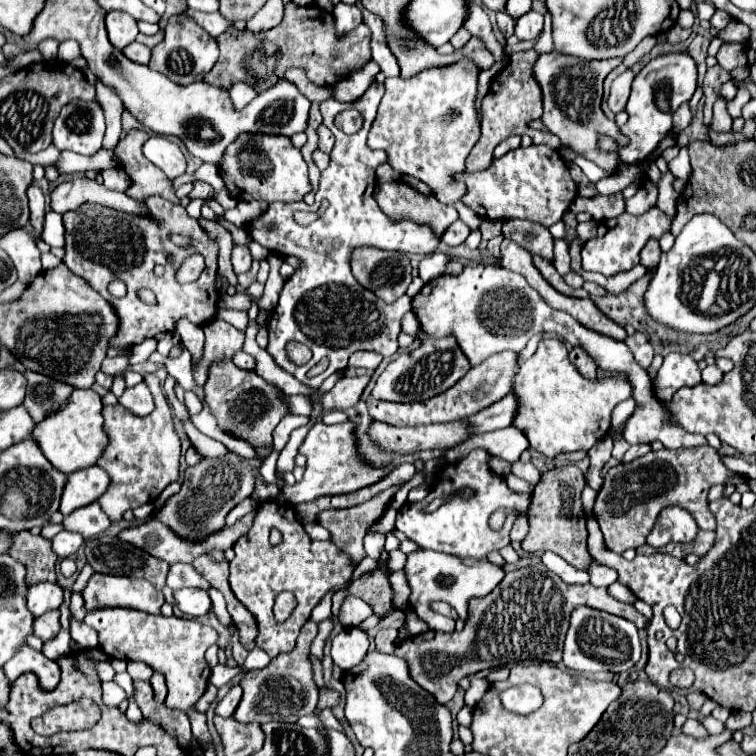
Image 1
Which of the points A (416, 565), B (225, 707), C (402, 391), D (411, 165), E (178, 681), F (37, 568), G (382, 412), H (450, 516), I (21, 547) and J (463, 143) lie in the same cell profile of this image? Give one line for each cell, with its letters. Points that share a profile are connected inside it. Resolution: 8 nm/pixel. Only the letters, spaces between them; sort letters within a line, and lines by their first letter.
A
B
C
D J
E
F I
G
H

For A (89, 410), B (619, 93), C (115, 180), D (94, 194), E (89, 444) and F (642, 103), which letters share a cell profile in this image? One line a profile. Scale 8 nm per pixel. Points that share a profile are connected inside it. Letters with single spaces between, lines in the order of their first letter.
A E
B
C
D
F

